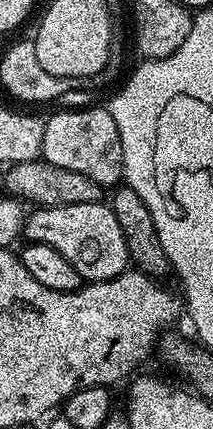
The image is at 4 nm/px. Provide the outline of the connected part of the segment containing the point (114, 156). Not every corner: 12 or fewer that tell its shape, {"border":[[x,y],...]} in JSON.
{"border":[[108,108],[44,118],[41,157],[122,184],[123,143]]}

